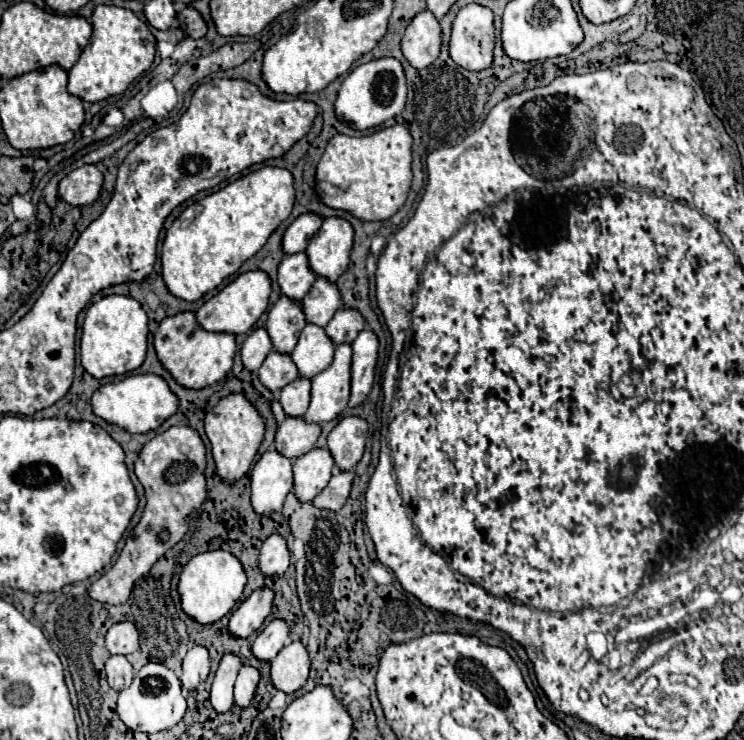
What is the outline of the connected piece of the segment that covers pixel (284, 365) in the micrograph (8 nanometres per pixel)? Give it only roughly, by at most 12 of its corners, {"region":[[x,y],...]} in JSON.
{"region":[[271,350],[257,376],[271,392],[299,378],[291,354]]}

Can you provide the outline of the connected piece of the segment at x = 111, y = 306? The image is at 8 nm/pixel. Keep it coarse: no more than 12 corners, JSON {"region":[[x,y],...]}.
{"region":[[135,298],[87,308],[81,364],[95,378],[145,360],[147,314]]}

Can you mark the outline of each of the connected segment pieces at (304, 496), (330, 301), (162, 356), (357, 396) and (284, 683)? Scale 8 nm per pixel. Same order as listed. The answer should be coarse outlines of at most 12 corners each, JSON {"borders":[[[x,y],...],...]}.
{"borders":[[[327,448],[293,460],[293,492],[313,500],[329,482],[335,460]],[[319,276],[301,302],[307,322],[327,326],[341,306],[335,282]],[[195,312],[161,320],[155,350],[185,388],[233,366],[235,336],[207,332]],[[361,330],[353,346],[349,406],[371,392],[379,340]],[[291,640],[271,660],[275,688],[293,694],[307,682],[311,658]]]}

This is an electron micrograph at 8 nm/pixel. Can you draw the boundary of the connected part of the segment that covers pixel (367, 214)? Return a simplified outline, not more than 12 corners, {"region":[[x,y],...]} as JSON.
{"region":[[403,124],[337,134],[323,202],[387,220],[407,200],[413,138]]}

